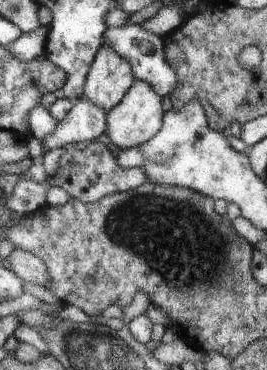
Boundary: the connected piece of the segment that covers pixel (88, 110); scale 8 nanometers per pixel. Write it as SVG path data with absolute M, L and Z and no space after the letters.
M78 98L67 115L56 122L53 131L41 139L43 151L82 146L104 132L105 113L88 101Z

